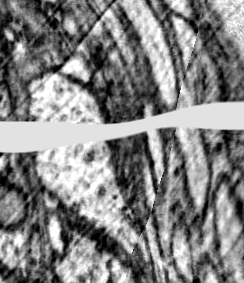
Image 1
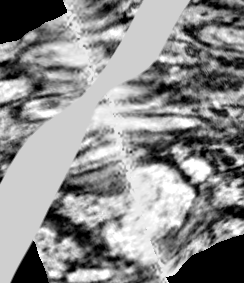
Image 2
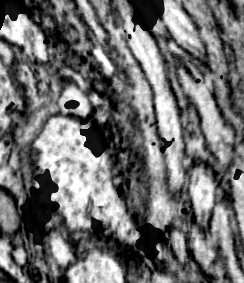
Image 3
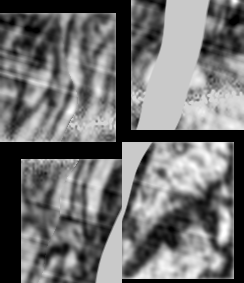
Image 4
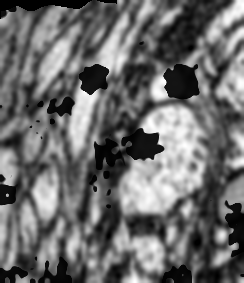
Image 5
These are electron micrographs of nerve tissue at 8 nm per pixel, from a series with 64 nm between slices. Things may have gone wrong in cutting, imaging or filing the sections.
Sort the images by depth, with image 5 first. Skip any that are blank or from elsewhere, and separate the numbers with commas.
5, 3, 2, 4, 1

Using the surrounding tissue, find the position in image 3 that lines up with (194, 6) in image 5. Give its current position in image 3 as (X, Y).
(48, 24)

